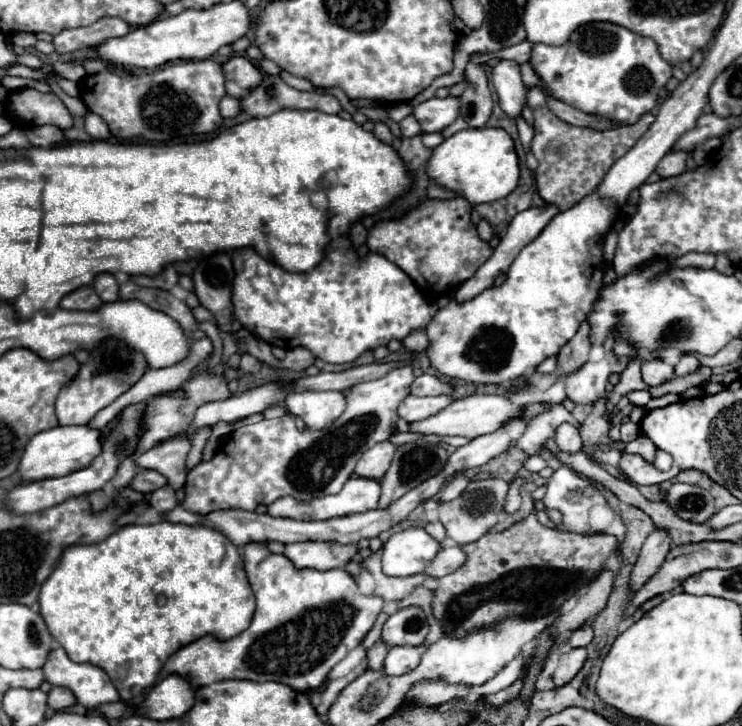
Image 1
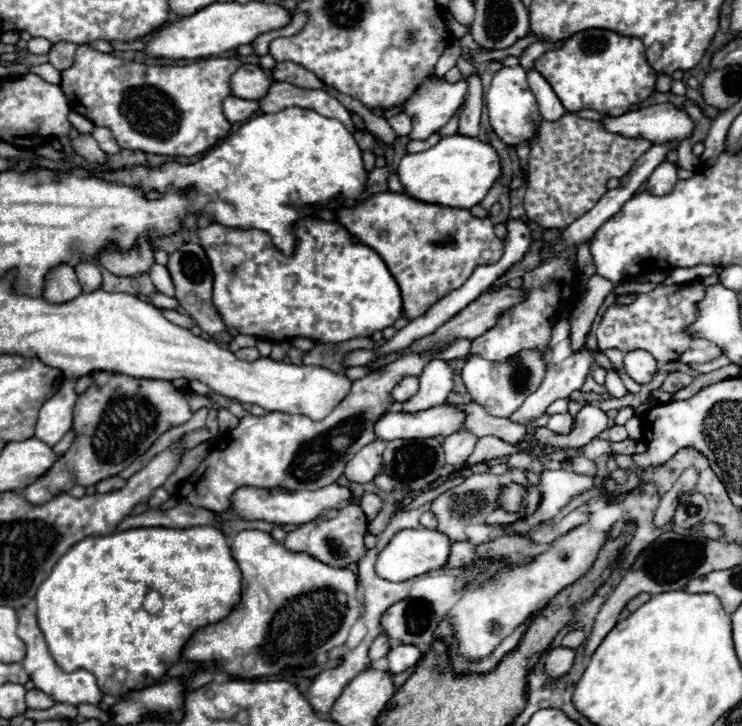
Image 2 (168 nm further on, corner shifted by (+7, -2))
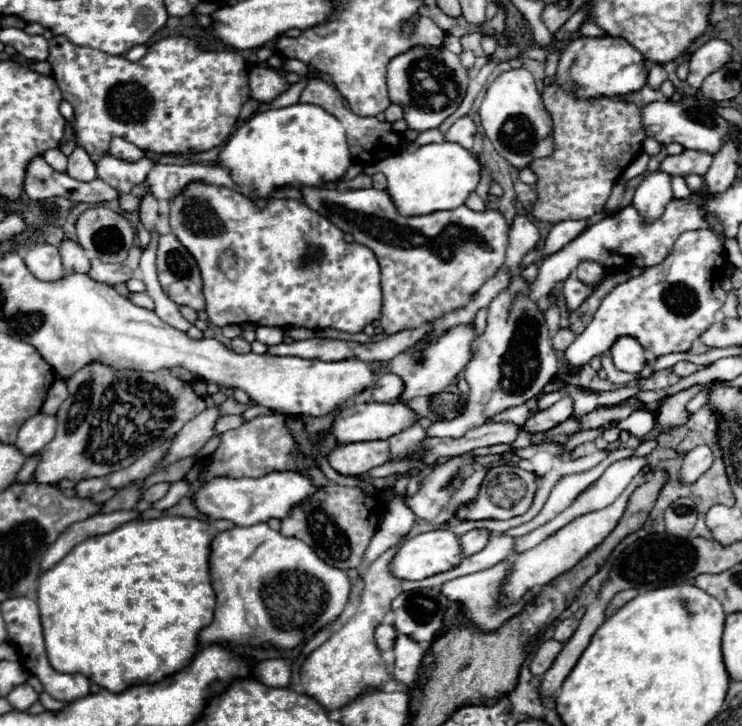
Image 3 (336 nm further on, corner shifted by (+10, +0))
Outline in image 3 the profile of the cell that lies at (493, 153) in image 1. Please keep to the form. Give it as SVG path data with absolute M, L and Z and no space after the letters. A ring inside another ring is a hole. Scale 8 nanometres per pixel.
M449 141L423 145L413 153L401 151L397 155L385 157L373 165L371 173L377 171L387 177L387 193L393 197L397 211L405 215L425 215L443 209L457 209L459 205L465 205L467 197L475 191L481 179L479 159L459 143Z

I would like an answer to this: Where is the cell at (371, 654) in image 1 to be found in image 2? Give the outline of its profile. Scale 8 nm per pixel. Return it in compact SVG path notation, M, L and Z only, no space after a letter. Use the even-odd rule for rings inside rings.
M380 633L380 635L374 639L374 643L370 645L370 659L376 661L376 659L380 659L380 657L386 657L388 651L390 651L390 639L388 639L388 635Z

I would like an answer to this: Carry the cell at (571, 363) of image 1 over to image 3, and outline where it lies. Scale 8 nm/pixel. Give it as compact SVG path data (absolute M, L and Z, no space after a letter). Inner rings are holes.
M585 263L575 269L575 277L589 287L597 287L603 281L603 275L605 275L605 269L601 269L601 265L597 263Z

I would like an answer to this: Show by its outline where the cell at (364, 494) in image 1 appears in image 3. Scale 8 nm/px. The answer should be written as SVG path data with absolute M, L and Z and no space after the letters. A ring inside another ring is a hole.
M269 473L257 479L231 479L231 477L217 477L209 481L205 487L199 489L195 507L211 517L211 519L229 519L235 525L255 525L259 521L269 519L287 519L301 501L311 497L317 491L313 481L303 473Z

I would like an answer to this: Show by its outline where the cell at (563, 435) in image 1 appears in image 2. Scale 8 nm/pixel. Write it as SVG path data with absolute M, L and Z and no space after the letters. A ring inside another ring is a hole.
M566 411L566 413L560 413L560 415L550 415L550 421L548 421L548 429L554 431L554 433L570 433L572 429L572 415Z

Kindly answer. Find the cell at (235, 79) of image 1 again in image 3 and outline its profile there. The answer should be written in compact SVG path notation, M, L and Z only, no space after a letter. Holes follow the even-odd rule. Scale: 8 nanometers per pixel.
M255 65L249 71L249 89L251 89L251 97L261 101L261 103L269 103L273 101L277 95L281 95L287 89L287 81L285 77L267 67L267 65Z

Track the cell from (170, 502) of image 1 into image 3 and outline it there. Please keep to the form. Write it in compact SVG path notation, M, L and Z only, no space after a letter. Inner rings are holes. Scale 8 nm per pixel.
M157 483L157 485L149 487L149 489L143 493L143 499L149 501L149 503L155 503L155 501L163 499L167 491L169 491L169 483Z

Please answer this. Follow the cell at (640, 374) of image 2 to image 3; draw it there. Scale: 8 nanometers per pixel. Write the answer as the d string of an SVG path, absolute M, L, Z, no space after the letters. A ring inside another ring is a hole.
M621 337L621 341L617 341L617 345L611 349L611 359L617 369L627 373L641 373L641 369L647 365L645 351L633 337Z

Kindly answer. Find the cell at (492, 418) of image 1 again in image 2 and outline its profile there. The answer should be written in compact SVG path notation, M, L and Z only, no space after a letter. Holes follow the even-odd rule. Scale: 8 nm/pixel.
M458 405L430 407L428 411L416 413L392 413L386 411L376 421L376 437L382 441L392 439L426 439L426 437L446 437L462 429L466 415Z

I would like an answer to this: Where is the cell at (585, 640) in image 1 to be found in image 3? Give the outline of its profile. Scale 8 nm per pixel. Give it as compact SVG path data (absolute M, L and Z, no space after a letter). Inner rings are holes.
M569 617L569 619L561 621L561 623L557 625L557 629L555 629L555 635L553 635L553 639L561 641L561 643L567 643L567 641L569 641L569 637L575 633L577 625L579 625L579 621L577 621L575 617Z

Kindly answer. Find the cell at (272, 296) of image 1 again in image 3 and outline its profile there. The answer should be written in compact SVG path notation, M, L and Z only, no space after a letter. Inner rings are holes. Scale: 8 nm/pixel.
M197 183L197 185L187 185L183 189L183 193L179 193L171 201L169 223L171 223L171 231L177 235L177 239L197 259L197 265L199 265L201 277L203 277L203 293L205 293L205 301L207 301L205 311L209 315L209 323L213 323L217 327L251 323L251 325L257 325L257 327L261 327L261 325L267 325L267 327L305 327L305 329L329 329L331 327L331 329L339 329L339 331L345 331L345 333L359 333L359 331L363 331L365 325L371 325L373 321L377 321L381 317L381 307L383 307L381 271L379 271L379 263L375 259L375 253L365 245L349 245L343 239L341 229L337 229L329 219L321 217L319 213L313 213L313 209L309 209L301 201L273 199L265 207L257 207L251 199L247 199L239 191L227 189L227 187L215 187L215 185ZM225 257L233 259L233 267L221 267L221 261Z

